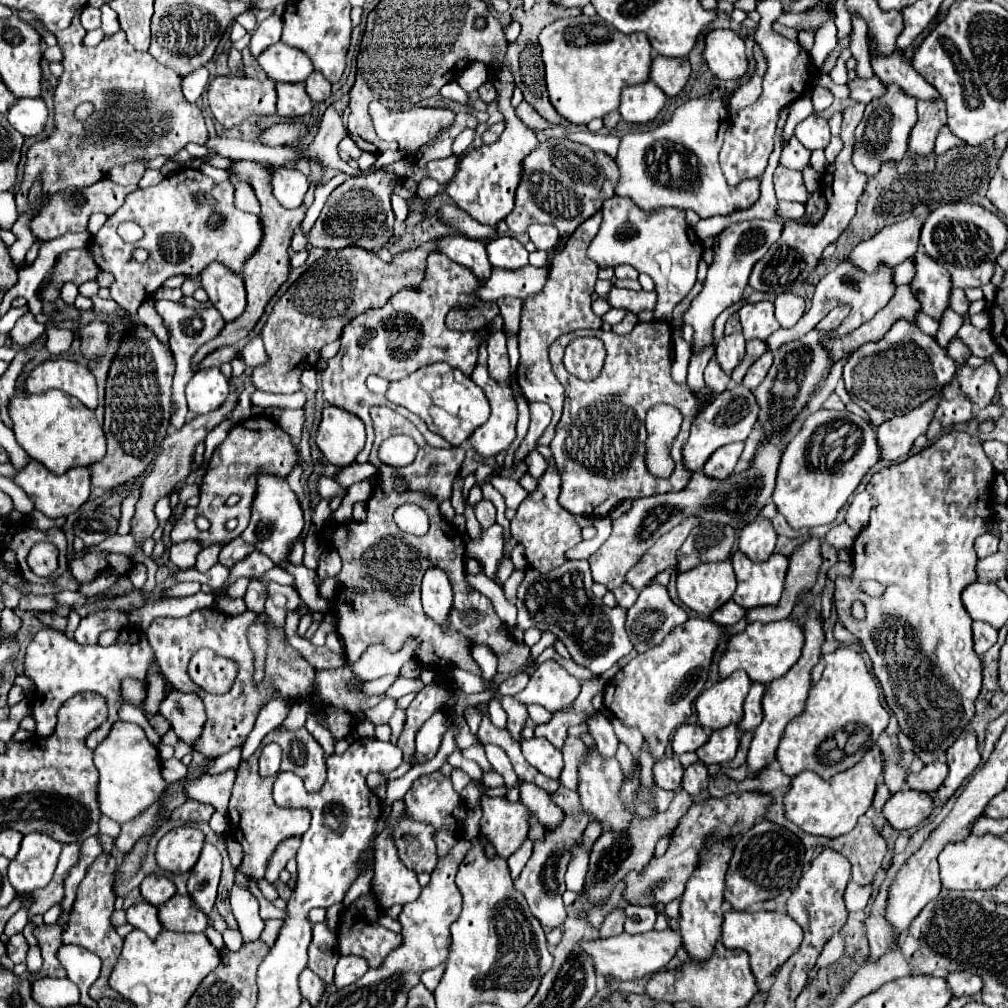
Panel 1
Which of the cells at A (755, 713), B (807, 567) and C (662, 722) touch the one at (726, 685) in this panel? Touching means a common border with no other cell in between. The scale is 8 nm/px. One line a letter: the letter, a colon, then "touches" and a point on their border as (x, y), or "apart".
A: touches (743, 703)
B: apart
C: touches (698, 695)

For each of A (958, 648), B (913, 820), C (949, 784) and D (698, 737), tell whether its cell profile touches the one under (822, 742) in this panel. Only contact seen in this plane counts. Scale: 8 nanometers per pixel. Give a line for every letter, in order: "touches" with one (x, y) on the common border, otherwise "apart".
A: touches (876, 680)
B: apart
C: apart
D: apart

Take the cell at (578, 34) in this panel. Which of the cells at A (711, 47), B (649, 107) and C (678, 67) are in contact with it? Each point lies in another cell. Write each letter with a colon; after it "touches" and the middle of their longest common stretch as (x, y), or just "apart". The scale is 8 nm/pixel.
A: apart
B: touches (624, 87)
C: touches (649, 66)

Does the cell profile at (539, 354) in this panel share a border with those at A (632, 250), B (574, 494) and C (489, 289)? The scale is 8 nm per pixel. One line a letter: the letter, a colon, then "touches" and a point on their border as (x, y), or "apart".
A: touches (592, 239)
B: touches (558, 379)
C: touches (542, 287)

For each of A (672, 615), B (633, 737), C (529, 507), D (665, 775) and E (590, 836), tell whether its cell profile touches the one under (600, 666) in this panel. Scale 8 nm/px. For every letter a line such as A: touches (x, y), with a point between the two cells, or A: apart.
A: touches (626, 630)
B: apart
C: touches (548, 571)
D: apart
E: apart

